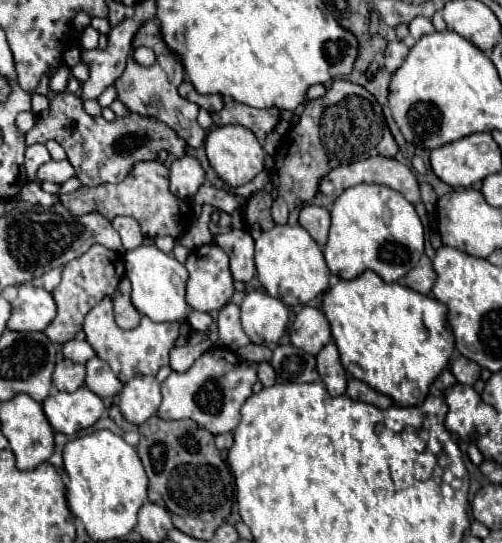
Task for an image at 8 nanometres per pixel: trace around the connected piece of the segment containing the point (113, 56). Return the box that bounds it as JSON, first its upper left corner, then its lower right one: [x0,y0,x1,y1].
[80,18,140,100]

